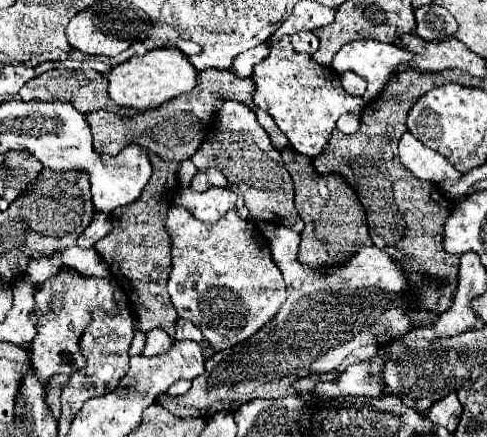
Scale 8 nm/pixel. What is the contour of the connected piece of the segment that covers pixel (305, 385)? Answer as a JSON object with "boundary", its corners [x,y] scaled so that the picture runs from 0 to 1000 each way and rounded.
{"boundary":[[[694,851],[641,856],[641,860],[628,860],[628,865],[612,870],[612,874],[604,879],[604,888],[608,888],[608,897],[616,892],[616,902],[620,902],[628,915],[637,915],[637,892],[645,892],[645,883],[649,883],[653,874],[690,874],[690,870],[694,870]]]}

